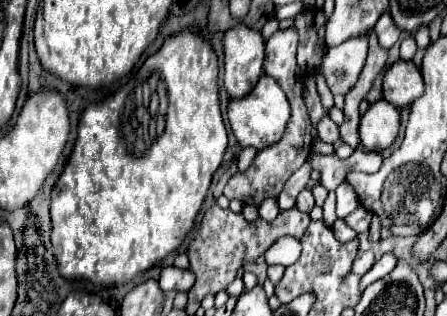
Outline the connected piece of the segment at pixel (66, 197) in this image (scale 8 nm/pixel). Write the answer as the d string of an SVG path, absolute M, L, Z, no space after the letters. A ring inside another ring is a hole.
M183 31L179 35L167 37L163 47L151 55L149 59L145 59L145 63L139 67L137 75L133 77L133 83L127 83L121 91L117 91L113 97L109 97L107 101L101 103L91 103L79 121L79 135L77 135L77 143L73 147L73 153L69 157L69 163L65 165L61 177L59 177L59 185L55 185L55 191L51 195L51 243L55 249L55 259L57 259L57 267L61 271L61 275L65 275L65 279L79 279L79 281L91 281L95 285L101 287L109 287L109 285L123 285L133 281L139 273L155 267L161 259L165 259L167 255L171 255L173 251L177 251L181 247L181 243L185 241L185 237L193 231L195 227L195 217L205 201L207 189L211 185L213 173L217 171L223 153L229 145L227 141L227 129L223 125L221 119L221 111L219 111L219 95L217 95L217 57L209 45L209 41L205 41L203 37L199 37L193 31ZM159 107L159 125L161 125L161 133L159 137L153 137L153 111L157 111Z

